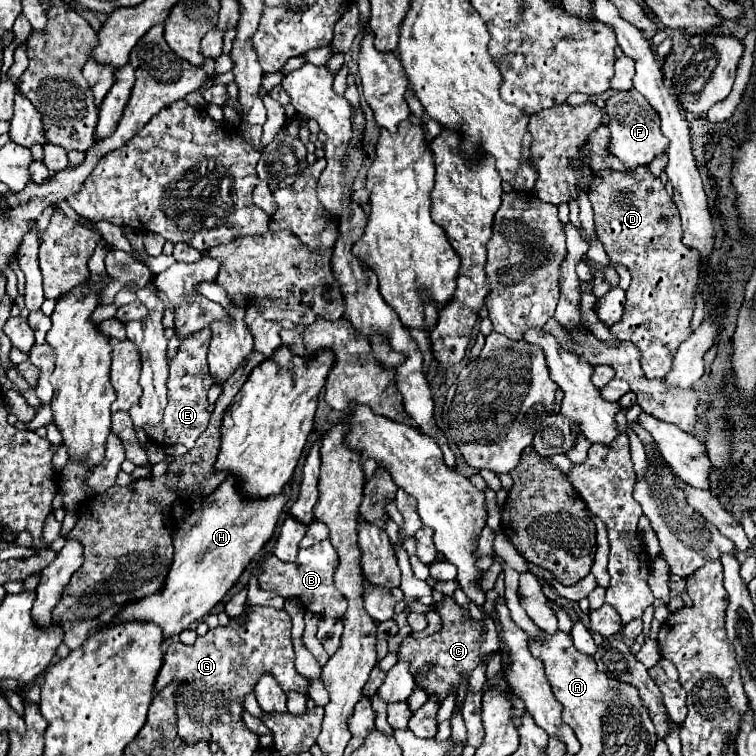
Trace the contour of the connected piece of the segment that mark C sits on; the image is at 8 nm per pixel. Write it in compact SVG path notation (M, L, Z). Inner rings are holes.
M444 597L442 603L436 603L436 613L442 617L440 631L424 639L414 639L412 635L408 635L398 649L398 661L406 661L410 665L410 673L416 679L416 687L426 691L428 695L438 695L438 703L442 703L450 693L458 693L460 675L466 675L466 679L470 679L472 671L482 663L480 637L484 635L484 627L480 621L470 617L468 609L458 607L452 597ZM426 663L430 663L430 671L422 675L420 669L426 667Z

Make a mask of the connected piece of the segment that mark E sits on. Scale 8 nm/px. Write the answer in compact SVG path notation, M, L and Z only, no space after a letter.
M202 329L196 335L186 337L180 343L178 353L170 361L170 377L166 383L168 385L168 405L164 409L164 419L156 427L146 427L148 437L162 447L182 443L188 449L192 449L198 435L208 427L210 413L208 413L206 395L214 383L214 379L208 373L208 363L206 363L208 343L210 343L210 329Z

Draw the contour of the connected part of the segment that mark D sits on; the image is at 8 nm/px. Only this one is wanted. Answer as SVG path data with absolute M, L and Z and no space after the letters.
M636 167L628 171L596 171L588 187L588 197L594 209L598 239L604 245L610 261L624 265L632 275L622 319L610 327L610 333L618 341L630 341L640 349L642 369L648 379L664 379L672 367L678 345L690 335L690 319L700 277L700 255L682 243L678 207L660 177L654 177L648 167Z

